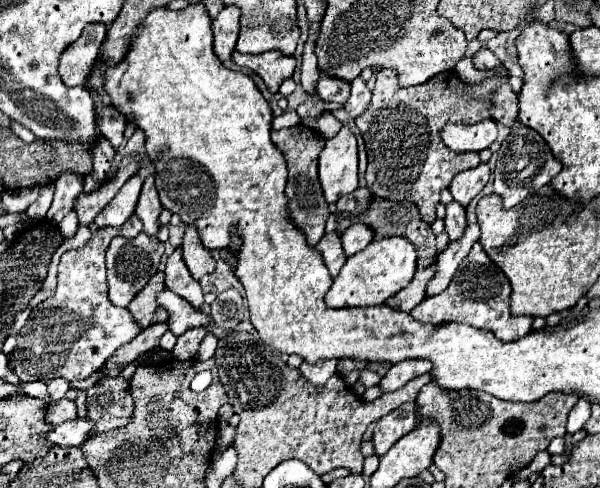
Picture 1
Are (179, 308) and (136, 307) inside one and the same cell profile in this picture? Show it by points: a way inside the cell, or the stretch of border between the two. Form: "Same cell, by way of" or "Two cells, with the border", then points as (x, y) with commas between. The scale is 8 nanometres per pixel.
Two cells, with the border (165, 287), (164, 289), (161, 289), (160, 292), (157, 293), (156, 300), (157, 307), (163, 308), (168, 313), (167, 323)

